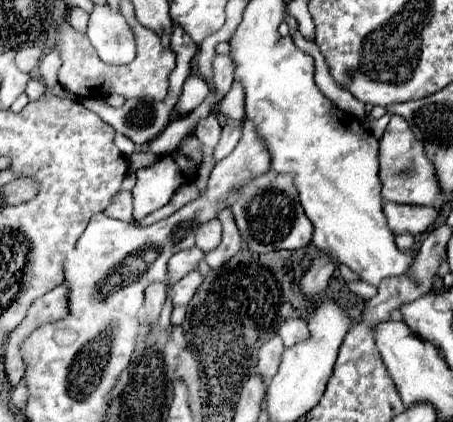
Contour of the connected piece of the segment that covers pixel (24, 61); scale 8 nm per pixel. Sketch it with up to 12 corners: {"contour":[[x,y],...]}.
{"contour":[[38,47],[20,49],[16,65],[30,73],[40,61]]}

